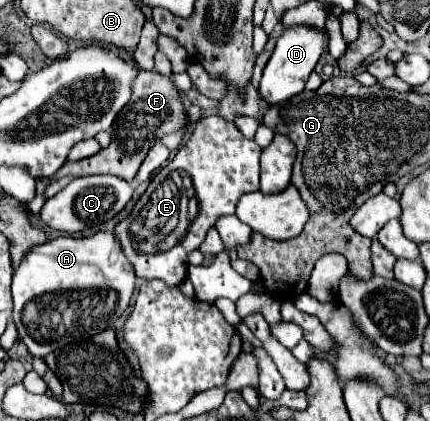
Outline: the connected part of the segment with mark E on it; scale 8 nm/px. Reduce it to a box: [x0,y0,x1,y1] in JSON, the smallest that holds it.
[115,116,261,286]

